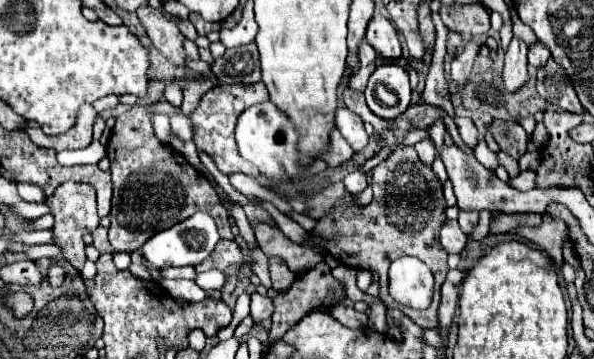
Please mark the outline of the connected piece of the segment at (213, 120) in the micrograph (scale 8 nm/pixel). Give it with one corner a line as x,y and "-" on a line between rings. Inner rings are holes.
256,82
250,86
242,86
242,84
218,84
216,88
208,90
202,100
200,106
194,110
194,114
190,116
192,126
194,126
194,142
198,148
202,148
204,152
208,152
214,160
214,164
218,166
218,170
222,174
232,174
232,172
244,172
248,176
258,176
258,170
252,168
246,160
242,160
242,156
238,154
238,146
234,140
234,126
238,116
252,104
264,102
268,98
268,90
264,86
264,82

